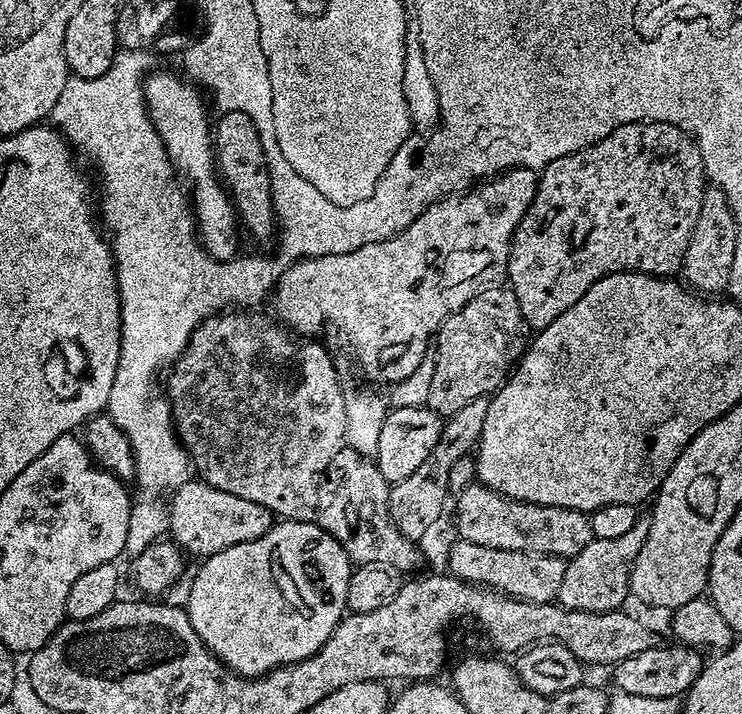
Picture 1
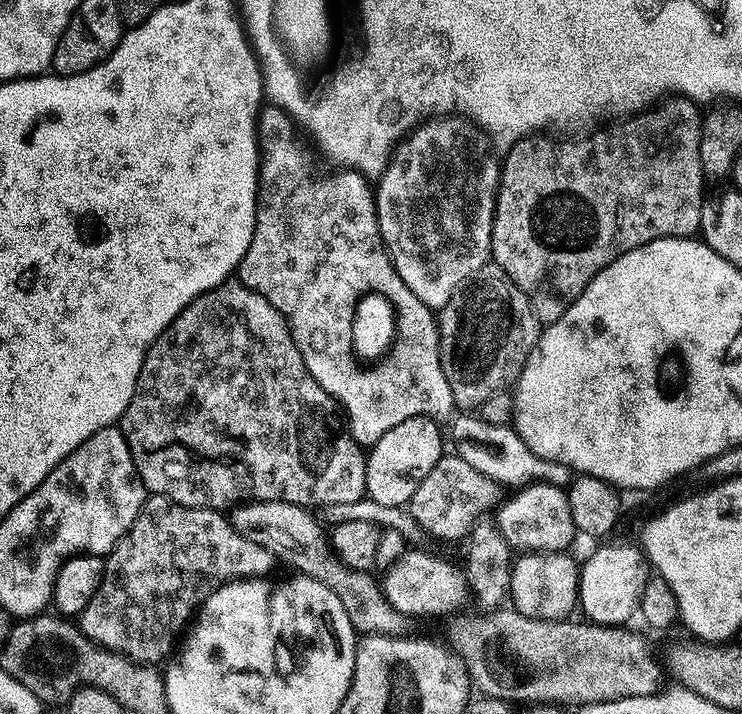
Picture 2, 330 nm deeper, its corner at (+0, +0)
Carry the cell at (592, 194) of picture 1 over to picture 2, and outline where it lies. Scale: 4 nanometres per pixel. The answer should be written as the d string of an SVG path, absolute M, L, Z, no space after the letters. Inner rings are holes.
M669 95L651 106L629 115L621 124L613 128L604 128L585 140L551 140L548 134L523 136L517 144L513 144L502 156L500 169L500 187L496 193L496 213L492 219L492 254L491 259L509 276L512 284L522 290L522 294L530 302L532 313L547 326L558 322L562 314L586 290L586 286L610 262L614 262L622 254L634 250L643 244L655 240L665 240L668 236L692 238L700 232L700 220L706 211L704 205L704 179L706 173L700 161L700 126L702 112L697 101L687 96Z

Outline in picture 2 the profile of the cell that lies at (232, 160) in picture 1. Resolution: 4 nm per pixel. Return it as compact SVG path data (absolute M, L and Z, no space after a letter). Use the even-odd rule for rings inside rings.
M261 107L256 121L261 154L258 185L260 205L256 209L252 241L238 269L239 283L262 294L262 298L266 298L266 302L270 302L270 306L274 306L274 310L284 316L288 332L292 335L298 354L302 356L306 370L324 391L325 397L332 399L333 396L340 403L341 410L348 415L348 432L352 435L353 445L364 450L371 448L378 438L382 438L382 434L386 434L386 430L394 430L394 426L398 426L398 422L406 422L406 418L425 416L437 422L447 421L453 415L454 405L446 374L436 372L436 364L424 364L424 368L420 368L416 360L408 360L408 352L404 352L404 356L396 356L396 352L400 352L400 340L420 340L420 332L412 332L412 328L420 328L420 324L424 324L424 340L440 340L440 336L432 336L432 332L428 332L428 328L432 328L432 324L428 324L428 315L433 309L424 307L418 298L414 298L414 294L410 294L406 282L402 282L402 278L398 278L393 270L392 261L380 241L373 185L351 168L341 167L332 170L336 172L323 172L316 165L317 153L311 147L308 149L296 137L296 132L297 125L283 108ZM378 288L396 288L396 296L388 296L388 292L380 296L393 310L394 316L398 312L402 312L402 316L398 319L398 330L385 352L387 363L378 367L375 373L360 372L357 367L360 362L352 348L352 318L357 301L365 293L374 293Z

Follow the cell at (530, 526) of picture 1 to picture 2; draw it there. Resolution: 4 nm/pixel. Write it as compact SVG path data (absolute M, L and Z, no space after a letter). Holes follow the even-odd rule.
M445 454L434 466L434 470L430 470L426 478L422 478L418 490L414 490L406 505L406 511L414 518L421 533L428 535L429 532L440 540L463 541L477 520L497 507L501 499L500 492L501 485L474 470L473 466L464 462L460 456Z

